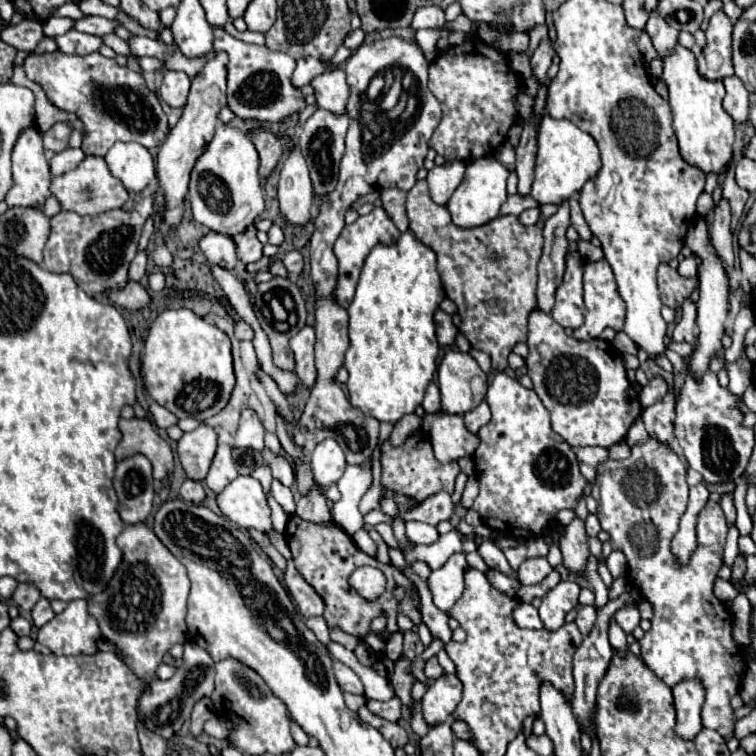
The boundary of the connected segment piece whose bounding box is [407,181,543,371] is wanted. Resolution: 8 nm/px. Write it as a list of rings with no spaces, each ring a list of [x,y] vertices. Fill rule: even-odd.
[[[417,181],[415,187],[407,195],[407,215],[409,215],[409,229],[415,237],[427,245],[437,255],[437,271],[441,275],[441,283],[445,287],[445,295],[457,305],[461,315],[459,331],[469,339],[471,347],[481,349],[491,355],[493,369],[505,371],[507,355],[515,347],[515,343],[527,339],[527,317],[531,309],[537,307],[535,289],[537,289],[537,263],[543,249],[543,235],[537,225],[523,227],[519,219],[513,215],[501,215],[491,223],[475,229],[459,229],[445,207],[437,205],[427,189],[425,181]]]

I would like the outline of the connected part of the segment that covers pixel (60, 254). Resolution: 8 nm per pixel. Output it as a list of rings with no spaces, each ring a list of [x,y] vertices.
[[[135,207],[131,211],[111,209],[95,217],[61,211],[51,217],[51,235],[45,243],[43,267],[53,273],[71,273],[75,283],[91,297],[103,295],[109,289],[123,289],[129,281],[129,263],[137,255],[145,221]]]

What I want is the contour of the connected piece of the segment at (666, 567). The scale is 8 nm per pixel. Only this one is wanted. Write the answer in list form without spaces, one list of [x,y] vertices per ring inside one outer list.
[[[655,439],[631,447],[631,451],[629,459],[607,459],[599,465],[591,495],[599,503],[597,517],[601,529],[611,535],[613,549],[621,549],[627,555],[629,581],[655,609],[651,629],[639,641],[641,659],[669,687],[683,679],[699,677],[707,691],[701,713],[703,727],[715,729],[729,741],[735,727],[729,701],[739,691],[745,653],[731,637],[731,611],[713,595],[713,583],[723,567],[725,515],[719,503],[707,501],[697,515],[697,549],[685,565],[679,565],[671,553],[671,539],[679,531],[679,519],[687,507],[687,467],[673,449],[659,445]]]

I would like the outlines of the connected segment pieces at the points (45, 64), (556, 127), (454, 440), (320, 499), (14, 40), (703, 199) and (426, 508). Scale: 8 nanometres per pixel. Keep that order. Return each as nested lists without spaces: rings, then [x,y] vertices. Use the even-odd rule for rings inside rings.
[[[47,53],[47,55],[29,55],[23,63],[25,75],[39,83],[47,95],[47,99],[57,105],[63,111],[75,113],[83,123],[85,123],[85,139],[83,139],[83,151],[87,155],[93,157],[105,157],[107,151],[111,149],[111,145],[115,145],[115,141],[135,141],[141,143],[147,149],[159,147],[167,133],[167,117],[161,109],[161,103],[157,99],[157,95],[145,85],[145,79],[131,71],[129,67],[119,67],[115,59],[107,59],[101,53],[89,53],[89,55],[65,55],[65,53]]]
[[[541,115],[537,123],[537,165],[531,197],[539,203],[563,203],[571,195],[579,193],[585,181],[595,177],[599,171],[601,159],[597,153],[595,139],[589,133],[583,133],[575,123],[567,119],[553,119],[551,115]]]
[[[451,413],[425,415],[423,429],[435,449],[435,457],[441,463],[473,455],[479,445],[479,437],[465,429],[461,415],[451,415]]]
[[[311,489],[309,495],[297,501],[297,515],[305,521],[315,521],[319,525],[331,523],[331,511],[327,507],[327,499],[321,495],[319,489]]]
[[[23,19],[17,25],[11,25],[3,29],[1,39],[9,45],[13,45],[19,51],[33,51],[41,39],[45,39],[43,27],[39,21],[27,21]]]
[[[703,191],[699,195],[699,201],[697,201],[697,213],[699,213],[699,217],[705,217],[711,209],[713,209],[713,197],[711,197],[711,193]]]
[[[439,491],[431,497],[427,497],[417,509],[413,511],[407,511],[401,515],[401,519],[405,521],[423,521],[423,523],[429,523],[429,525],[437,525],[439,521],[449,521],[451,515],[453,515],[453,501],[451,501],[451,495],[447,491]]]

